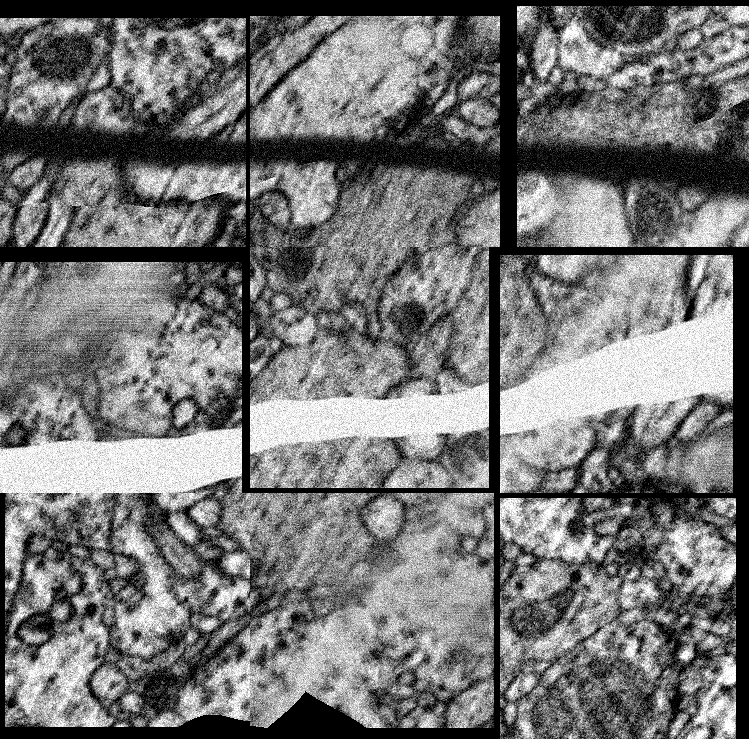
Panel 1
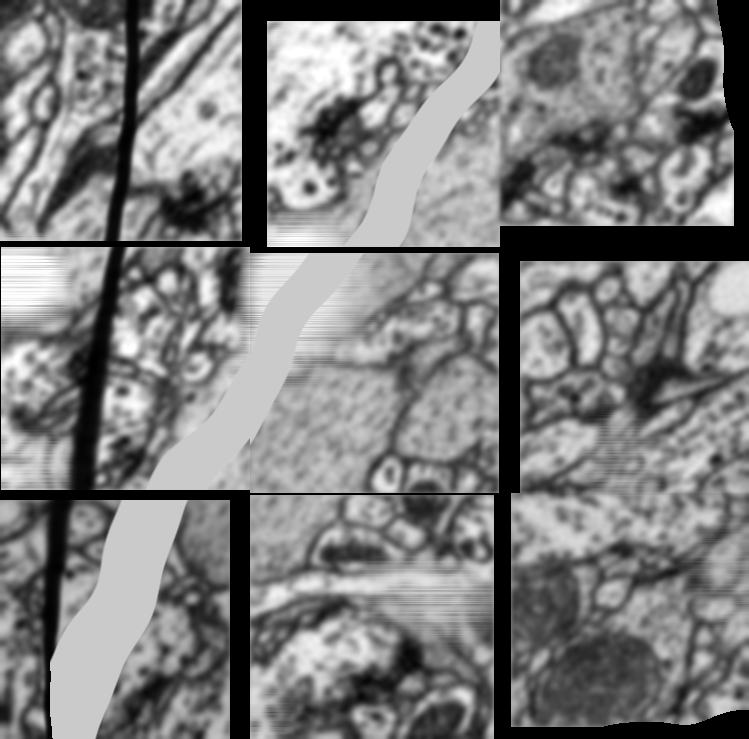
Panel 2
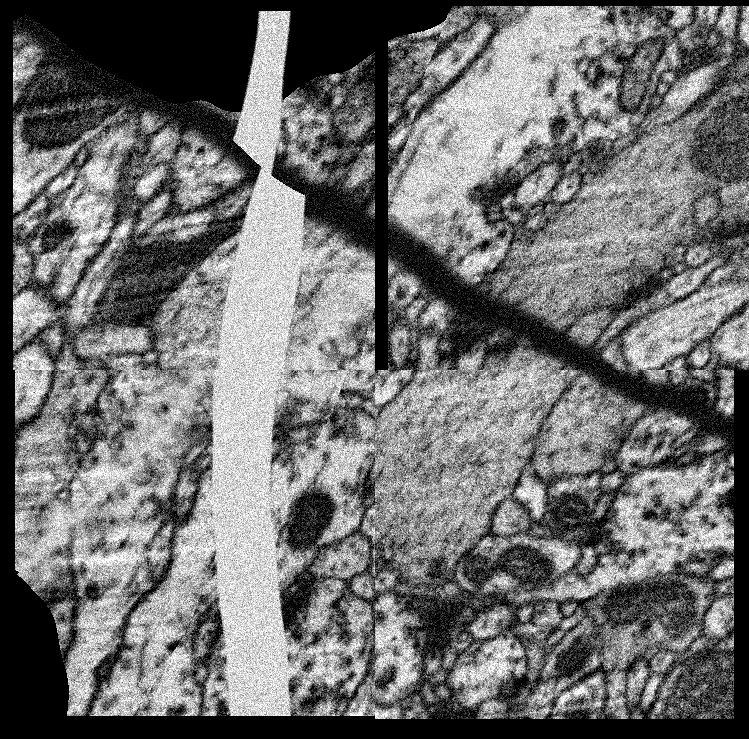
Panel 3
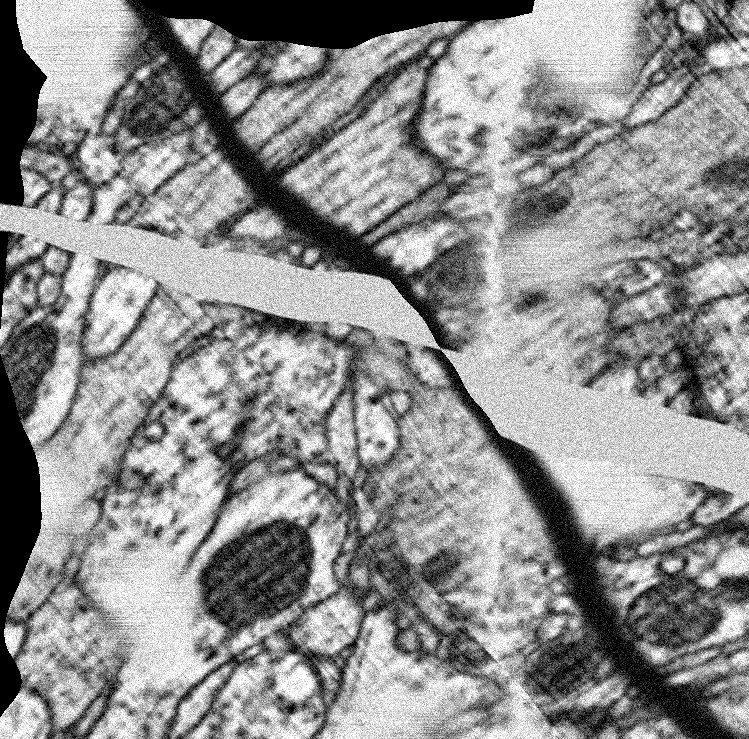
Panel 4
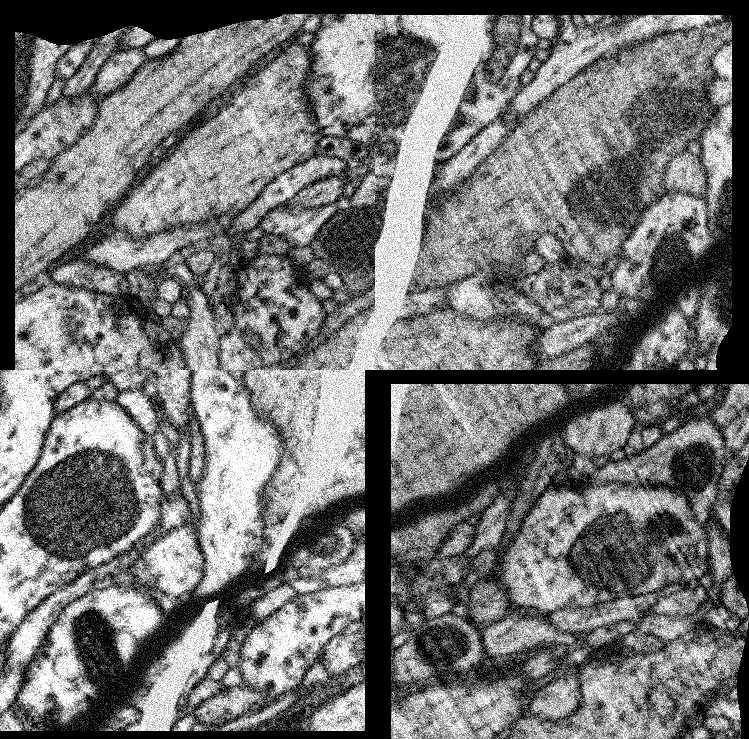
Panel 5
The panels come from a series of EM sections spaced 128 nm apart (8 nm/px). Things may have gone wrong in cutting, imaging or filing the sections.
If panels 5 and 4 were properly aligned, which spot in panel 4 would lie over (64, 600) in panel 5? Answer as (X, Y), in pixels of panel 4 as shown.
(231, 668)

